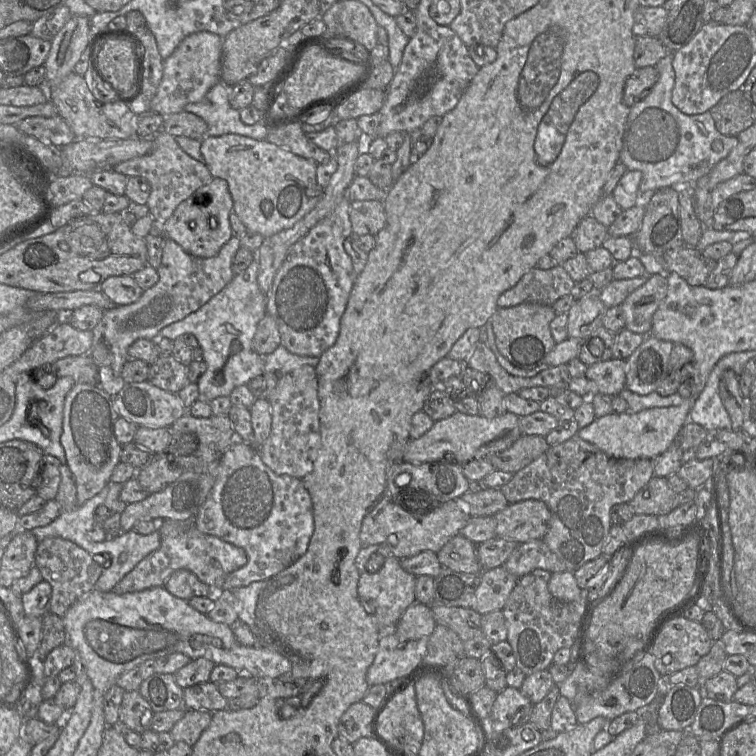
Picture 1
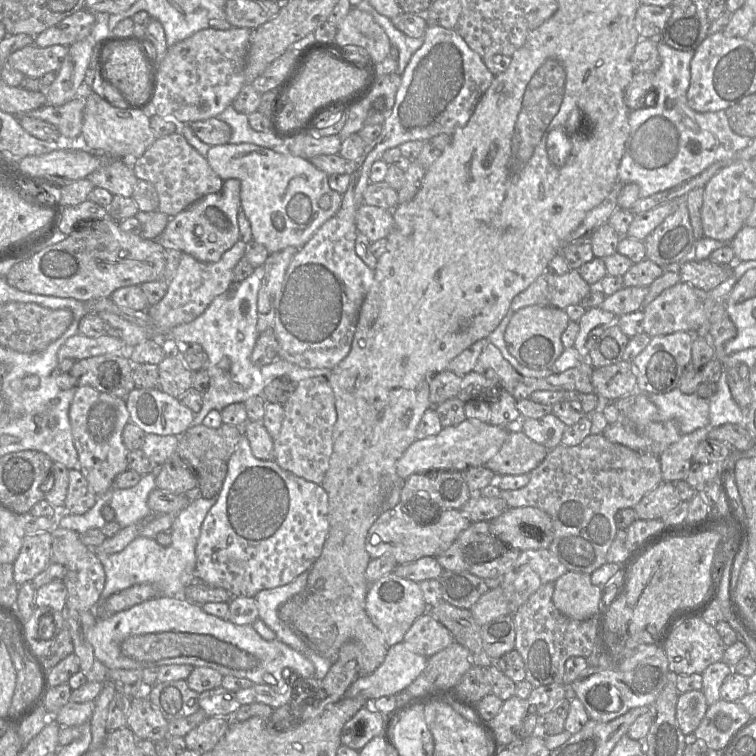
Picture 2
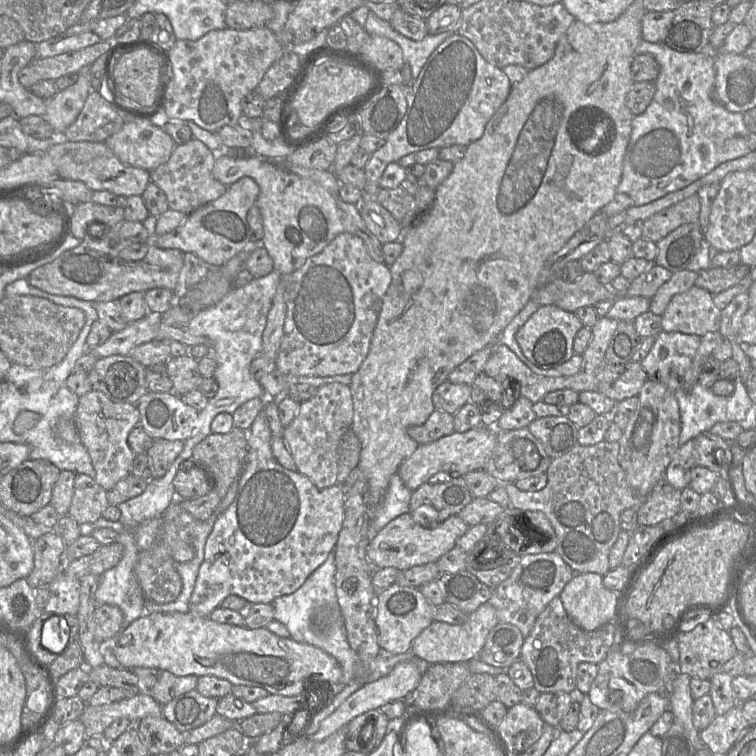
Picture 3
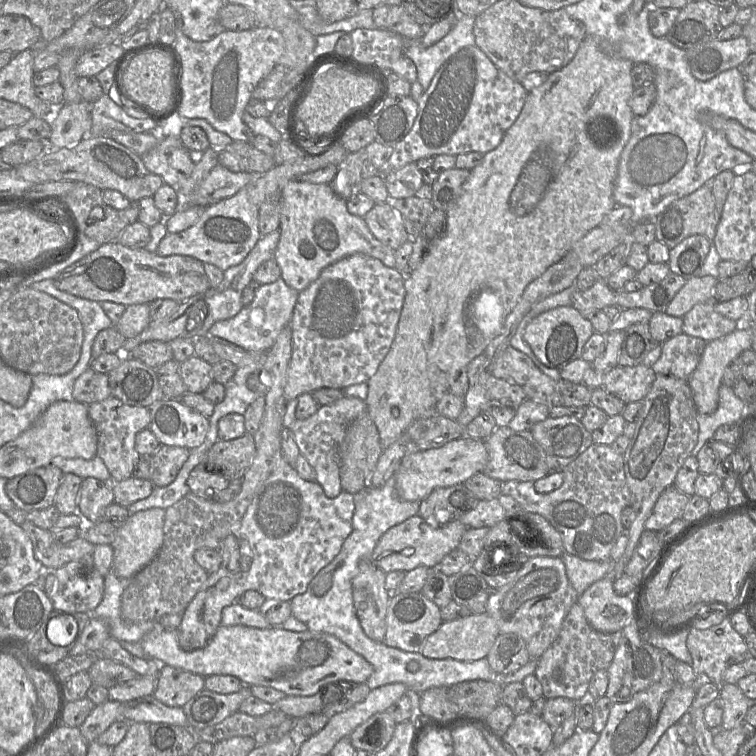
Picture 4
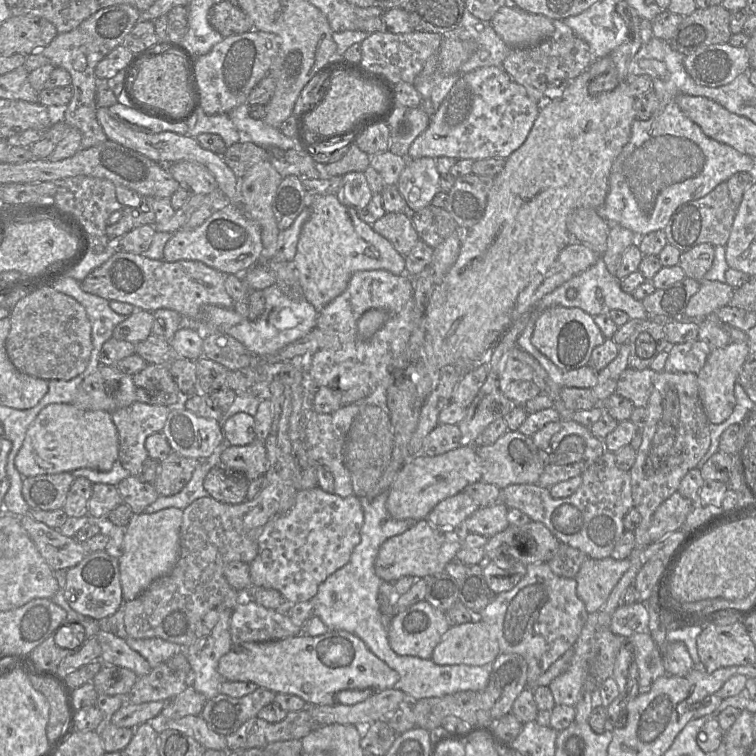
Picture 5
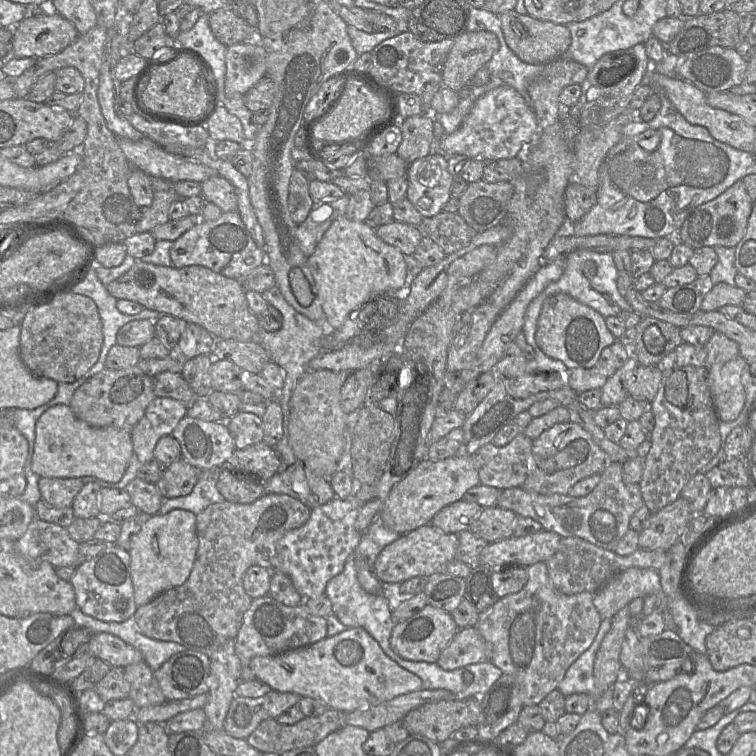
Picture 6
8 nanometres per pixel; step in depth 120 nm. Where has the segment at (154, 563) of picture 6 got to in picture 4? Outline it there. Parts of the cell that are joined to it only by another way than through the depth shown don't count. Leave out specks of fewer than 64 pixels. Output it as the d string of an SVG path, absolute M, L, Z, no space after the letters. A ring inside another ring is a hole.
M163 508L138 511L130 513L128 518L117 526L116 537L111 545L114 549L112 570L118 577L133 578L156 557L163 544L165 514L166 509Z

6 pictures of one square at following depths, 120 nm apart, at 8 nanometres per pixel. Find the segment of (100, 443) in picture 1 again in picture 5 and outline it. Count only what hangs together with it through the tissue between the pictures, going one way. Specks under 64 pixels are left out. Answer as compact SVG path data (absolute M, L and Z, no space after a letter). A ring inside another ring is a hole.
M136 401L111 413L119 435L118 461L130 476L137 476L149 457L145 440L149 435L162 431L169 411L170 408L165 405Z

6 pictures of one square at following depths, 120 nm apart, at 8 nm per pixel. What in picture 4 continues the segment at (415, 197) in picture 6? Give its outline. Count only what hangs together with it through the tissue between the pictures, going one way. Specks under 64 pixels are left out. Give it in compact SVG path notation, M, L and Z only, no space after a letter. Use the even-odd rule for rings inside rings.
M416 162L406 164L387 174L385 183L390 198L415 196L416 191L424 184L422 171Z

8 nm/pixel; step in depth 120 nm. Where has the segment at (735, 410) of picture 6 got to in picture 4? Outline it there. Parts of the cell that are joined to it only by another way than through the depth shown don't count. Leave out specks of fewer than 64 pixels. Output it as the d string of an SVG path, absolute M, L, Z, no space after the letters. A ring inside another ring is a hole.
M737 327L732 333L706 343L695 371L687 379L698 413L712 414L717 410L719 388L726 368L751 346L752 330L749 327Z

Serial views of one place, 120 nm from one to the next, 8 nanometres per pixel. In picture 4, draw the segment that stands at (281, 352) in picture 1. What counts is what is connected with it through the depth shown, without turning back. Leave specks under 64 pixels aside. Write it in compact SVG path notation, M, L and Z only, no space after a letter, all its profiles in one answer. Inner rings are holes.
M281 278L256 289L251 304L243 306L234 317L217 321L208 331L209 335L225 339L250 352L266 352L275 343L279 333L289 326L299 291L293 289ZM259 365L238 367L233 378L224 384L225 398L221 403L215 405L213 414L209 417L209 431L207 439L204 441L208 451L220 440L218 437L219 420L231 413L243 415L248 406L260 396L250 390L246 384L249 375L260 368Z

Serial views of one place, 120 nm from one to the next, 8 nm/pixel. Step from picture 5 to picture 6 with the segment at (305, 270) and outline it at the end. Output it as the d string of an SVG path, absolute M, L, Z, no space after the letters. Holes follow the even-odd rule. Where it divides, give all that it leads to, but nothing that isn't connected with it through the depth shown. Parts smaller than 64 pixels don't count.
M340 216L331 223L308 257L308 264L323 301L329 330L339 329L363 304L401 289L408 274L405 256L398 248L385 243L364 222L346 216Z

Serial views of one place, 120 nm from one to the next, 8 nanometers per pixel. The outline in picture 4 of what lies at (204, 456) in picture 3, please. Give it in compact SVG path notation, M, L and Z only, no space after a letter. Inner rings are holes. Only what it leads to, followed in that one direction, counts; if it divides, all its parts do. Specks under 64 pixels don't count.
M245 433L234 440L218 440L208 451L206 462L213 466L212 471L223 475L229 482L242 486L242 480L250 468L256 454L254 434Z

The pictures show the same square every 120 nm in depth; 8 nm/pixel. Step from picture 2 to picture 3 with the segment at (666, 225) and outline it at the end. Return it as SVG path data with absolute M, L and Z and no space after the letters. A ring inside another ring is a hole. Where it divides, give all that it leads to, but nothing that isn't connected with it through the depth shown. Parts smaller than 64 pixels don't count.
M698 223L679 226L656 242L658 254L654 261L671 272L684 270L701 246L704 235Z

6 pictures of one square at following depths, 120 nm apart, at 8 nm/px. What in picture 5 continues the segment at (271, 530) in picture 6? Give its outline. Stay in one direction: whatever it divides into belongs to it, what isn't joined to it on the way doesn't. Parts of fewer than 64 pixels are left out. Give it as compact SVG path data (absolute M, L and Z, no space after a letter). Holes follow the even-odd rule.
M271 378L269 400L273 420L264 441L268 460L265 486L255 498L238 504L223 503L206 496L196 499L183 510L180 554L176 565L168 574L155 579L138 597L123 603L124 624L129 636L158 637L181 646L189 645L211 610L233 610L240 603L242 593L229 584L224 576L224 566L231 561L252 562L258 554L259 537L265 525L275 515L290 510L297 493L289 435L292 395L287 379Z

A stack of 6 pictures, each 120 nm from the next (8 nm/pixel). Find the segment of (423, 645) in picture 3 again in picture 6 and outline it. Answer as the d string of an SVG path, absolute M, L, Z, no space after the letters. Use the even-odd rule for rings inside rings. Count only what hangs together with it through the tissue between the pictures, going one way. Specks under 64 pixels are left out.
M476 627L459 629L442 651L437 664L444 670L490 661L491 647Z

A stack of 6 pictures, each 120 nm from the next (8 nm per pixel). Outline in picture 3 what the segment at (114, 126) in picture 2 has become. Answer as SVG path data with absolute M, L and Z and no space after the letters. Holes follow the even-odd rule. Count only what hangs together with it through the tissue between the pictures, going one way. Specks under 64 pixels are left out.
M135 117L105 144L121 162L147 171L167 162L176 147L172 137L151 120Z

